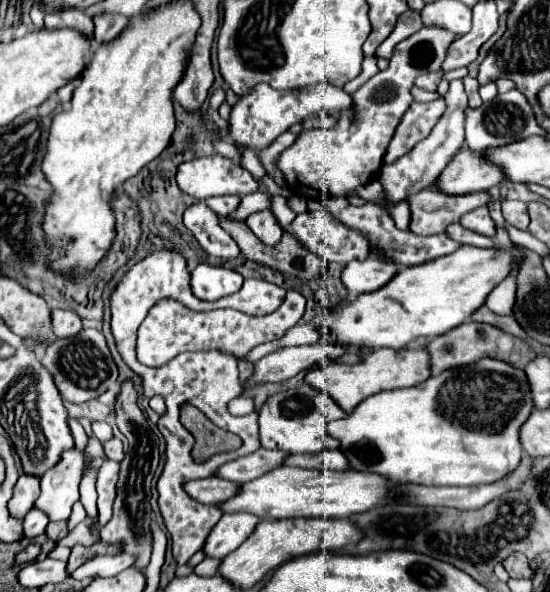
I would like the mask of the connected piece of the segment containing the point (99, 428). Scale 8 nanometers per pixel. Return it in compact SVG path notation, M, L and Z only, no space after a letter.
M101 420L101 422L93 422L93 434L95 434L101 442L105 442L105 440L109 440L109 438L113 436L111 426L109 426L105 420Z

